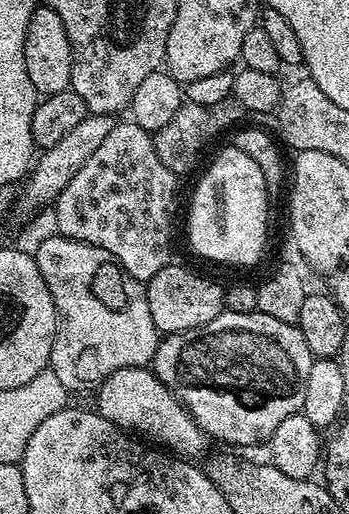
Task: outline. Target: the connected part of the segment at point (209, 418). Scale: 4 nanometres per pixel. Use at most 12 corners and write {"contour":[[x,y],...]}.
{"contour":[[224,310],[150,369],[209,439],[303,411],[299,325]]}

